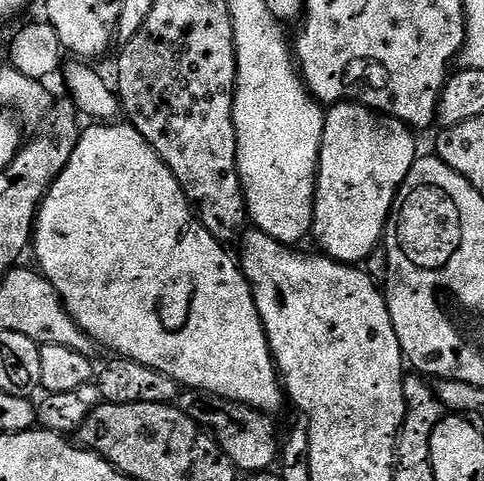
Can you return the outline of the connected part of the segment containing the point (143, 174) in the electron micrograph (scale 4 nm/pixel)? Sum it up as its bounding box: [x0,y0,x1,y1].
[32,121,284,413]

